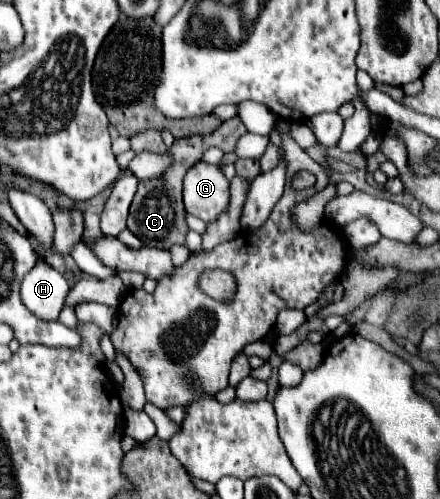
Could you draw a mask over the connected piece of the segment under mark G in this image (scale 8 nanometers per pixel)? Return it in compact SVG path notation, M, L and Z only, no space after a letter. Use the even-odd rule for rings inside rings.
M196 163L184 177L184 207L204 223L220 215L230 199L230 183L218 165Z

